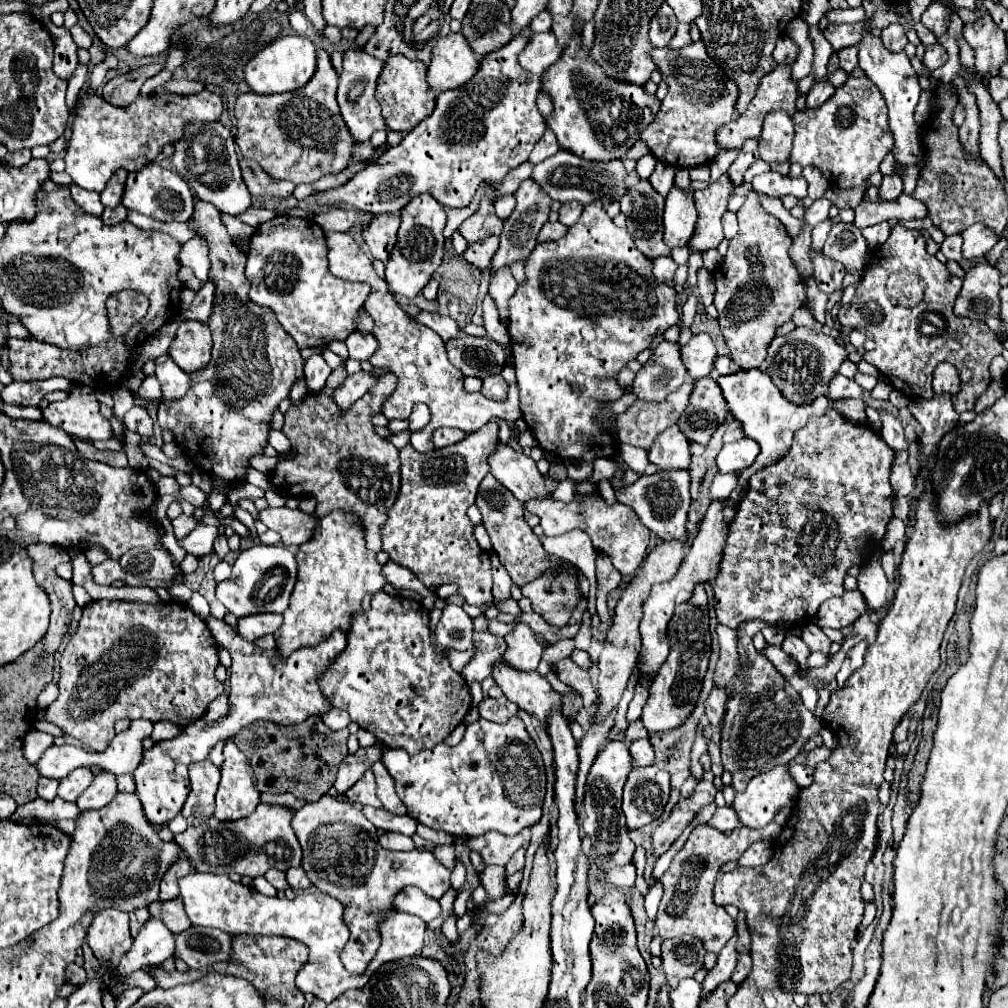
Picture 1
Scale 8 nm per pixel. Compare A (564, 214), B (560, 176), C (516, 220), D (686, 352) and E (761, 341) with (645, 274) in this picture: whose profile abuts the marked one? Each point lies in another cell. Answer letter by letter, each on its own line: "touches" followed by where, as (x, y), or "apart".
A: touches (578, 218)
B: touches (592, 200)
C: touches (531, 252)
D: apart
E: apart

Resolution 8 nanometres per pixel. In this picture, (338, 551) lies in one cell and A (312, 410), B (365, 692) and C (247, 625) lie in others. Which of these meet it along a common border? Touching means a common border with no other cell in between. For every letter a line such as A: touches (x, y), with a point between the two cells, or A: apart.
A: touches (360, 523)
B: touches (352, 620)
C: touches (280, 624)

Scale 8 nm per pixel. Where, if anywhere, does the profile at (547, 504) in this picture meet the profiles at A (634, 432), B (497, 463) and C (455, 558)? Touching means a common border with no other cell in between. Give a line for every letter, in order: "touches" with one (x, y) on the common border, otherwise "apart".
A: apart
B: touches (536, 498)
C: apart

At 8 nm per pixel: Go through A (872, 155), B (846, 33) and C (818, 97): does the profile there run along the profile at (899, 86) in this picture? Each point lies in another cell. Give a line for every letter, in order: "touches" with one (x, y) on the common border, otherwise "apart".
A: touches (884, 101)
B: touches (861, 35)
C: apart

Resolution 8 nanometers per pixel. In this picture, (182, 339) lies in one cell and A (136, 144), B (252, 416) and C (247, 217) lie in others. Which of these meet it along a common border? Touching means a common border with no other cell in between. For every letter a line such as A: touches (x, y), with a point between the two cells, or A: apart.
A: apart
B: touches (210, 350)
C: apart

